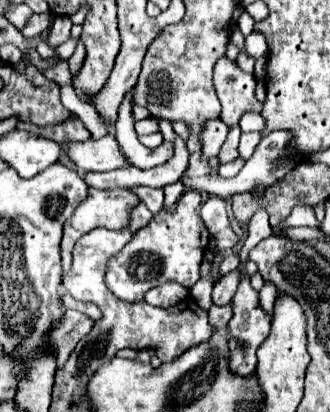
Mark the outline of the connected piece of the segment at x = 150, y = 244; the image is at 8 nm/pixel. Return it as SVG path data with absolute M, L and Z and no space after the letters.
M189 189L178 200L174 214L160 212L148 226L140 228L136 236L120 250L116 260L112 260L106 276L108 288L126 302L140 302L150 288L166 282L178 282L184 288L192 288L200 278L200 262L204 250L208 248L208 236L199 209L202 197L199 191Z

